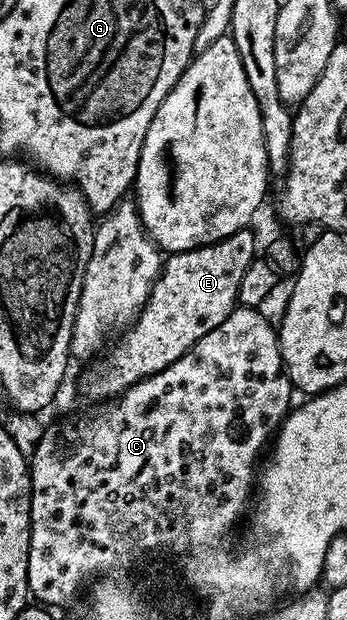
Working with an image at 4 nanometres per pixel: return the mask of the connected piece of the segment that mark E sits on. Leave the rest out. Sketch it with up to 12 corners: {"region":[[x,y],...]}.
{"region":[[251,227],[171,253],[108,361],[96,402],[166,370],[237,307]]}

